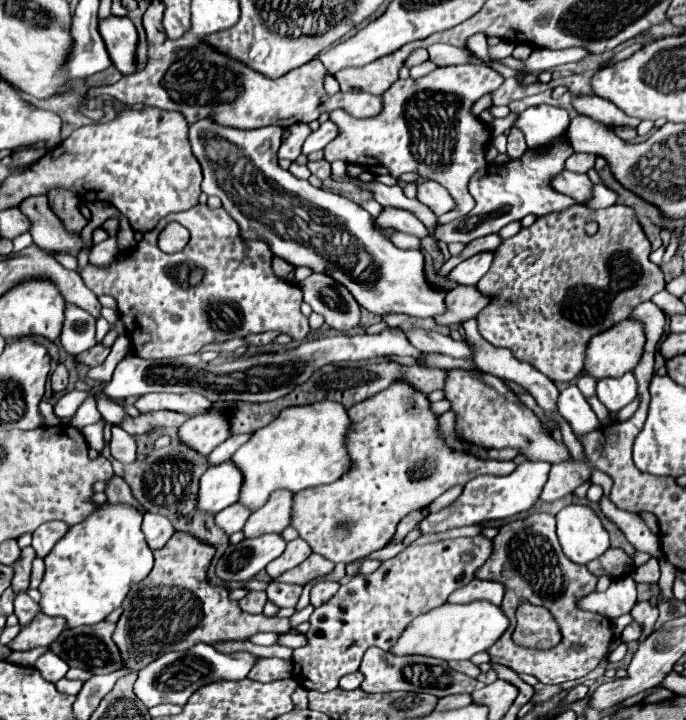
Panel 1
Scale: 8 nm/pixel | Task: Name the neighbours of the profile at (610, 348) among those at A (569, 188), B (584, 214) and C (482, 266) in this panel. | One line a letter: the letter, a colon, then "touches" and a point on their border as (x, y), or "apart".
A: apart
B: touches (598, 334)
C: apart

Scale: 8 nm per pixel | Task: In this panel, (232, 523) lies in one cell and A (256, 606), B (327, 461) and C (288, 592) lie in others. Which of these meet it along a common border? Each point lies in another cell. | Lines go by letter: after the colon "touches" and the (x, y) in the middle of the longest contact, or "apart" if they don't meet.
A: apart
B: touches (246, 505)
C: apart

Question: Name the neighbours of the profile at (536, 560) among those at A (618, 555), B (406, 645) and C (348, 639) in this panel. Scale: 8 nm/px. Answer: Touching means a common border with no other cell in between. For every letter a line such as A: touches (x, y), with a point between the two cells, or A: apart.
A: touches (591, 572)
B: touches (505, 631)
C: touches (486, 560)

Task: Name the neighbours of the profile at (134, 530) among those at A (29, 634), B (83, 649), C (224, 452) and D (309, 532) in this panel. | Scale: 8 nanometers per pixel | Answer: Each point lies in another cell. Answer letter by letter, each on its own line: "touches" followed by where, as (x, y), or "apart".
A: touches (56, 616)
B: touches (86, 625)
C: apart
D: apart

